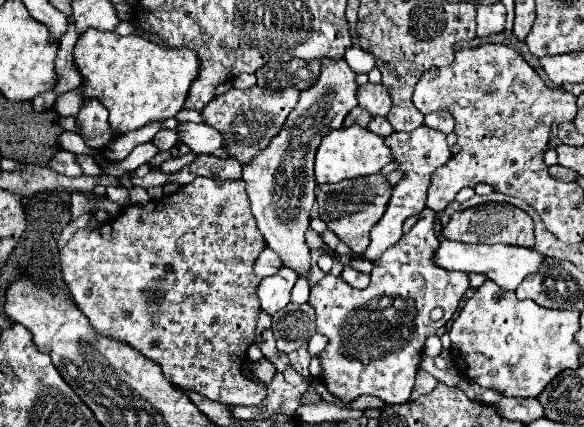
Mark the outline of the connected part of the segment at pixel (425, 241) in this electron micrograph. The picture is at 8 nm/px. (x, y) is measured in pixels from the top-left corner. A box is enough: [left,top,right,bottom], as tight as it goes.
[308,208,470,404]

